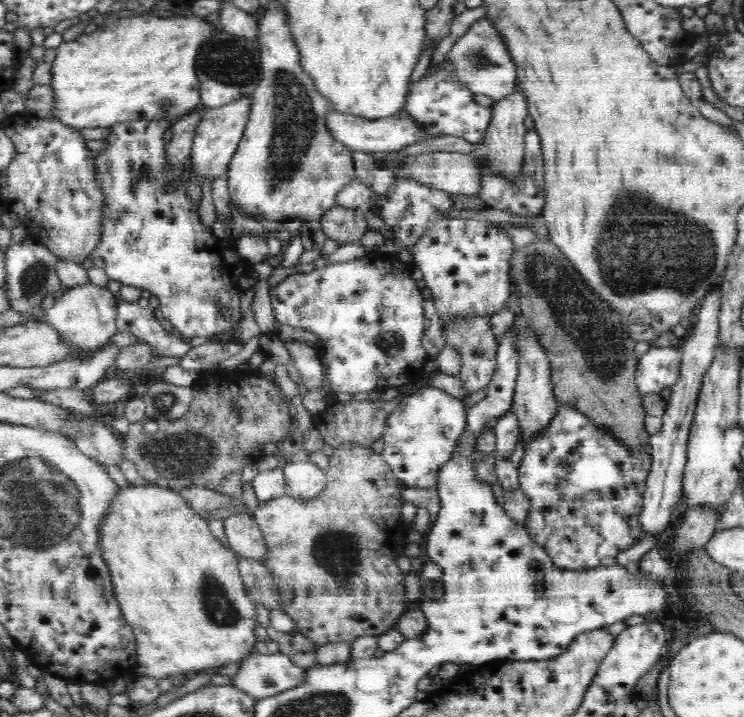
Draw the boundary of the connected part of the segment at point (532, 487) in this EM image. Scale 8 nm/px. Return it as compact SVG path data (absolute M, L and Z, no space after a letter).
M559 404L552 424L525 448L518 466L519 488L524 491L530 510L525 522L528 534L548 553L556 567L565 571L590 571L616 563L618 553L643 537L640 512L646 476L651 469L650 445L639 455L632 454L620 439L608 434L574 407Z

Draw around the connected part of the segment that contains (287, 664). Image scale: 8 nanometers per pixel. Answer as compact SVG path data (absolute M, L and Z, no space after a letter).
M279 651L249 656L233 677L231 686L256 700L298 688L308 680L306 670L295 666L290 656Z

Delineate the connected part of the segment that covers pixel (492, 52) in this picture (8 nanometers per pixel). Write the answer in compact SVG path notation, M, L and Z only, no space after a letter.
M488 16L474 22L460 38L456 39L447 53L447 60L451 60L451 64L455 65L455 76L458 76L474 95L484 94L498 102L510 96L516 86L515 61L512 60L506 41Z

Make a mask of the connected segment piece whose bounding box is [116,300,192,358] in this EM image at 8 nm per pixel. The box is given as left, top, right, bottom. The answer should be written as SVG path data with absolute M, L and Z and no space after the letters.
M118 300L116 327L147 342L164 356L182 358L192 348L190 343L166 331L156 319L152 307L142 308L137 302Z

